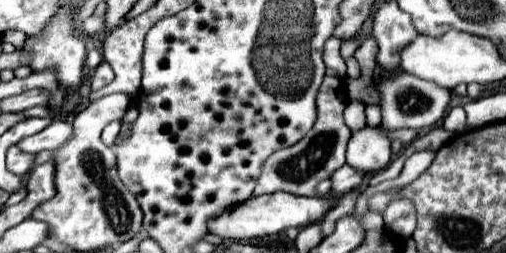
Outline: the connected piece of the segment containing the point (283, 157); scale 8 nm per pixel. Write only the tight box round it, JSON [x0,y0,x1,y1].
[253,77,351,197]

